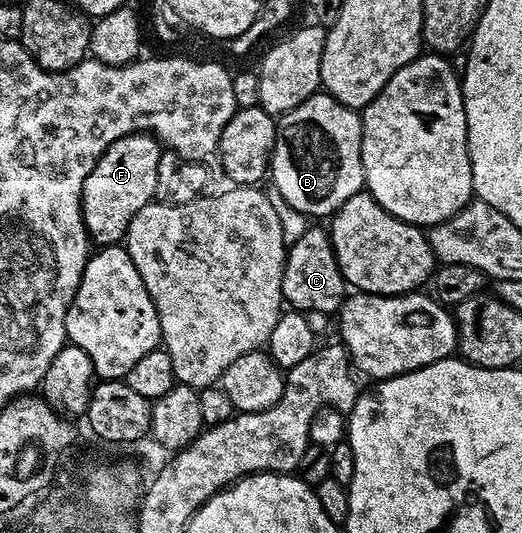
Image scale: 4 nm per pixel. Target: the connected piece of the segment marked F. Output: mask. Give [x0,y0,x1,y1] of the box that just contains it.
[81,133,162,244]

